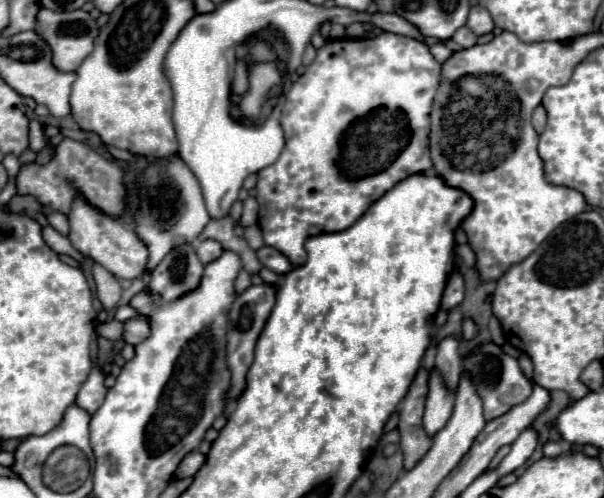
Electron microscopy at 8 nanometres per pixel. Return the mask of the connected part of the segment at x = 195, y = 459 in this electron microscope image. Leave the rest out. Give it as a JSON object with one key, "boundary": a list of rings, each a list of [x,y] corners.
{"boundary":[[[192,450],[192,452],[180,462],[180,466],[178,466],[178,470],[176,470],[176,478],[182,480],[182,478],[186,478],[186,476],[194,476],[194,474],[202,468],[204,462],[206,462],[206,456],[204,456],[200,450]]]}

